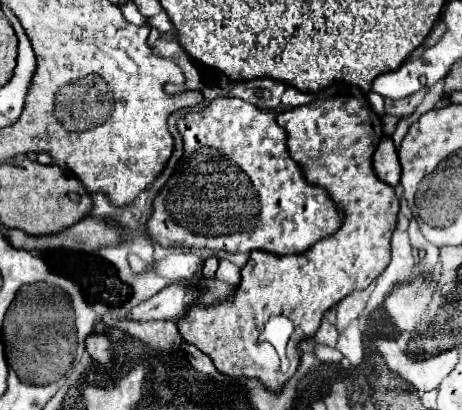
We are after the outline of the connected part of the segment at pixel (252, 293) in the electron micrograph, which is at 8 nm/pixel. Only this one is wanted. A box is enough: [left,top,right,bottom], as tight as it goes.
[176,84,398,390]

